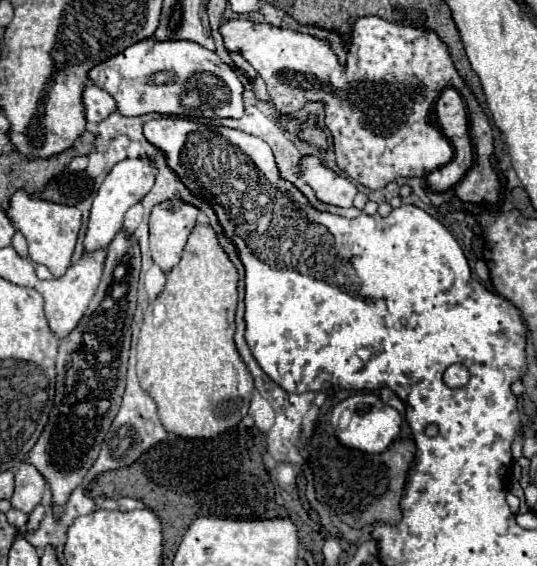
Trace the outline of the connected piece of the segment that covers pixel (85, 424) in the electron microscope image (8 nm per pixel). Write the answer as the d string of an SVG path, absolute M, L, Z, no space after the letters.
M119 232L107 248L107 260L99 288L77 328L59 340L57 392L49 422L27 460L51 486L53 504L61 506L79 486L95 462L101 442L119 410L125 390L125 372L131 342L131 320L137 302L141 252L133 238Z

